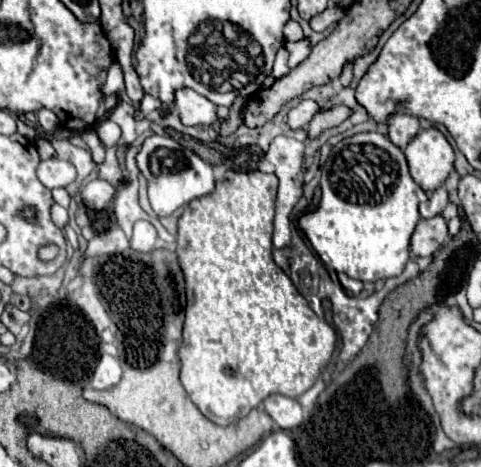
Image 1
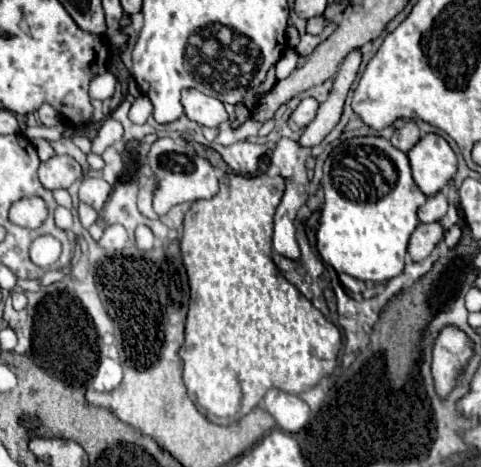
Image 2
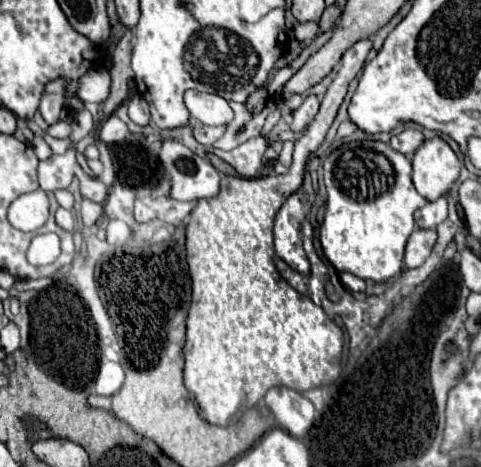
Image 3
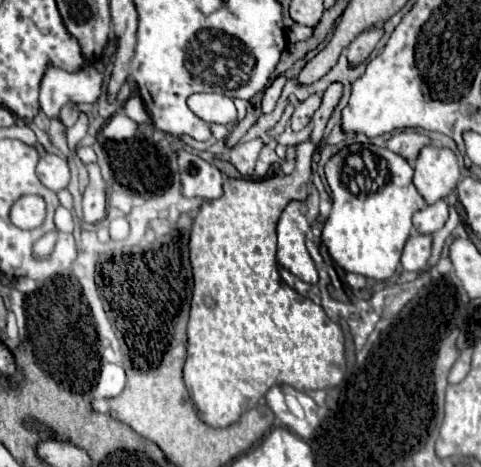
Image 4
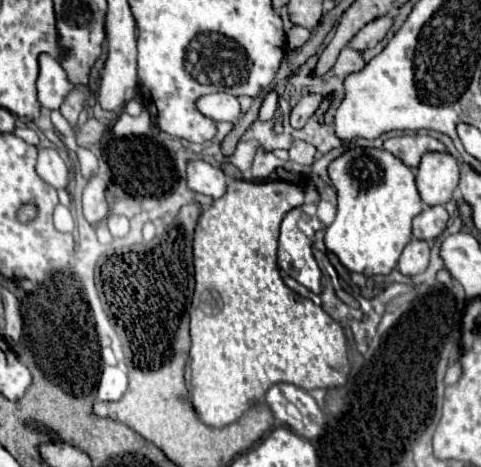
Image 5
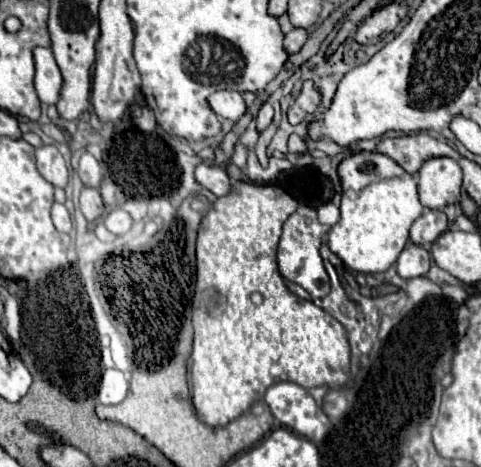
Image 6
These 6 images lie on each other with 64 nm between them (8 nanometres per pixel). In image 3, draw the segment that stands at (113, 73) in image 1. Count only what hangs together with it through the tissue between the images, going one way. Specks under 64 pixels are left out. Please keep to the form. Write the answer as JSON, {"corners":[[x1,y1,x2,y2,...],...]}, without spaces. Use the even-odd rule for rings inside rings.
{"corners":[[96,68,92,72,88,72,82,80,80,80,80,90,78,96,88,104,88,102,104,102,110,96,110,74,104,68]]}

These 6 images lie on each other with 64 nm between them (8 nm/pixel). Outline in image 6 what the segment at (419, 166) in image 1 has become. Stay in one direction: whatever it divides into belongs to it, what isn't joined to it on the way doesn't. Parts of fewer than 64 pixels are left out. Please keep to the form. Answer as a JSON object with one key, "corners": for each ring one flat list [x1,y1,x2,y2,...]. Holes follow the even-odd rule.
{"corners":[[440,156,428,158,418,172,420,202,426,208,444,208,460,196,462,170,456,160]]}

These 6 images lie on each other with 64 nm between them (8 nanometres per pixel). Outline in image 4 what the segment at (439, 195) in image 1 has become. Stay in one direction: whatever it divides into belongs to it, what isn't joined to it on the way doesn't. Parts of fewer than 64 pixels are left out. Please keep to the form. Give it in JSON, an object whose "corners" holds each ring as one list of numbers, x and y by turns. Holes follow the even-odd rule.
{"corners":[[438,200,414,214,414,228,420,234,434,234,444,226,446,220,448,220,448,204,444,200]]}

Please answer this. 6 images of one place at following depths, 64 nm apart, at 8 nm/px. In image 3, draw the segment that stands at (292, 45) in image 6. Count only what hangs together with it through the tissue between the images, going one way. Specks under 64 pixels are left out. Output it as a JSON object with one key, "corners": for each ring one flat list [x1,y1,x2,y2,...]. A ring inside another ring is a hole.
{"corners":[[306,22,306,24,298,24,294,28,294,38,300,40,300,42,304,42,304,40,312,40,318,32,320,32,318,22]]}

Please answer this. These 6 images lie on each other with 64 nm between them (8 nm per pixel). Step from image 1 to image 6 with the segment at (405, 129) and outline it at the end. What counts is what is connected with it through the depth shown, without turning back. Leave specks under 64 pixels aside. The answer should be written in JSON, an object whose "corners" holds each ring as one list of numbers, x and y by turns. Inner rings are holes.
{"corners":[[426,132,400,136,400,138,384,138,380,142,378,150,388,154,410,174,416,174,420,170,422,162,432,156,450,156,456,160,460,158,460,154,452,146,428,136]]}

